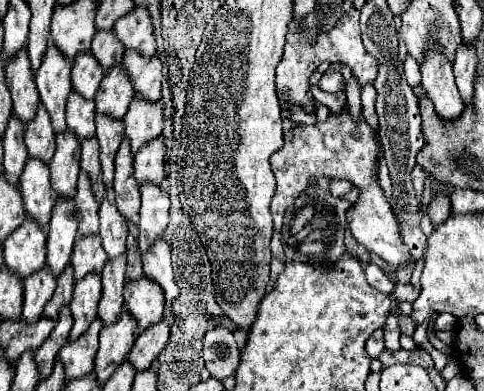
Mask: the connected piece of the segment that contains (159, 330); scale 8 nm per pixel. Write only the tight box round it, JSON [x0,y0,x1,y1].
[127,324,169,372]

